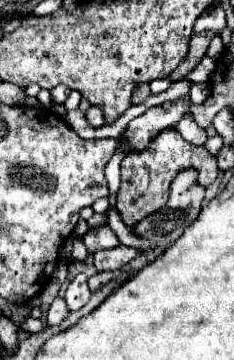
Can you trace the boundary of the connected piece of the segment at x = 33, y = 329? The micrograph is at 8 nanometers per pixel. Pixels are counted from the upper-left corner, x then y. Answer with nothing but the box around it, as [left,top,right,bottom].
[18,317,49,334]

